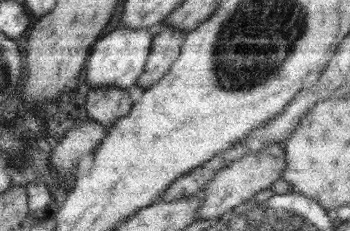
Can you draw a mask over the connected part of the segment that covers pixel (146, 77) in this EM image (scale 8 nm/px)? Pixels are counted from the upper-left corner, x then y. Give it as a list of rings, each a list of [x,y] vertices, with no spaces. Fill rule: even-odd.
[[[164,26],[153,37],[152,48],[147,57],[144,71],[139,75],[136,85],[148,89],[157,84],[176,62],[186,33],[173,26]]]

